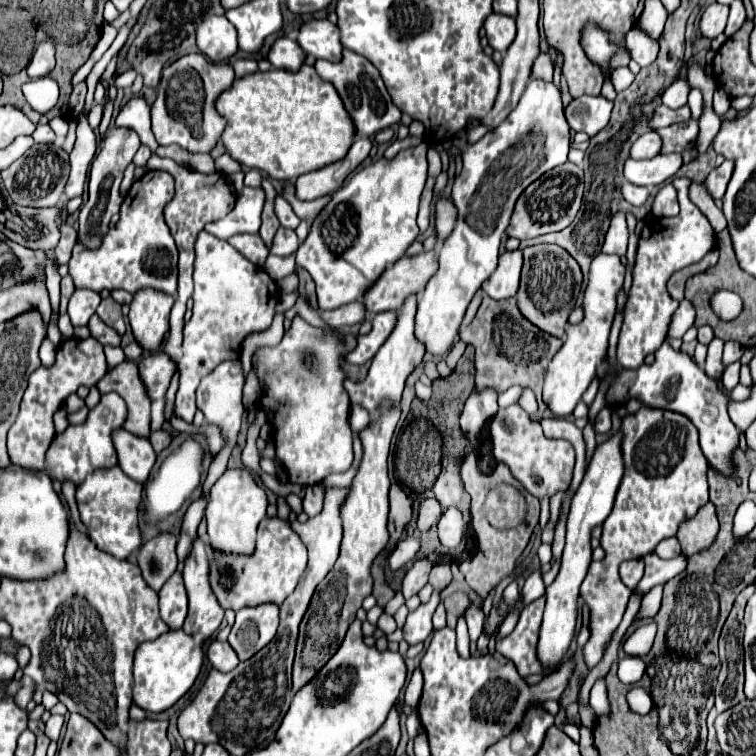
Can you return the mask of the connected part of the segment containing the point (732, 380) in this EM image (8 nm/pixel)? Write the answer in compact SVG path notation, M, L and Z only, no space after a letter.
M732 363L726 367L726 371L722 375L722 383L728 391L732 391L740 383L740 363Z

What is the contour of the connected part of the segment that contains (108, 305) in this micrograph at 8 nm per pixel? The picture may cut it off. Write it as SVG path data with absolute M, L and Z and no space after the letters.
M108 297L108 299L102 299L102 303L100 303L100 307L98 307L98 317L102 319L102 321L106 321L112 329L116 329L116 331L120 331L120 335L124 335L124 319L122 319L122 307L120 307L120 303L118 301L114 301L112 297Z

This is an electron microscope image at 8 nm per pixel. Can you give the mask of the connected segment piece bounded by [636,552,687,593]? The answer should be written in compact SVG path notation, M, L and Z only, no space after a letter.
M652 552L646 555L643 560L645 564L644 577L642 577L640 585L636 587L636 591L640 591L640 593L648 593L654 585L666 583L678 573L683 572L687 566L687 556L683 553L667 561Z

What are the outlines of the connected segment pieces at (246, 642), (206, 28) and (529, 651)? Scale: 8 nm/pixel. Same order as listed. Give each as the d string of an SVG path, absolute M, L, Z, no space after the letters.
M274 603L246 607L236 613L236 623L228 635L228 643L238 653L240 661L246 661L274 639L280 621L278 613L280 607Z
M206 17L196 31L198 49L214 63L226 61L238 53L238 35L226 17Z
M544 599L526 605L511 634L496 644L496 650L516 665L520 677L536 673L542 675L540 661L536 661L536 645L534 645L542 621L542 611Z

